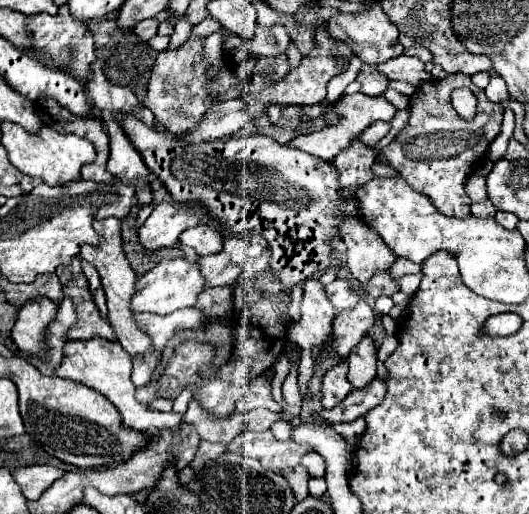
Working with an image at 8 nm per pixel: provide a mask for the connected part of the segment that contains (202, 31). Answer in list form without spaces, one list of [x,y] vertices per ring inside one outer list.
[[[210,16],[206,20],[202,20],[198,26],[192,28],[192,36],[196,38],[208,38],[212,32],[216,32],[220,28],[220,24],[216,24],[216,20],[210,20]]]

